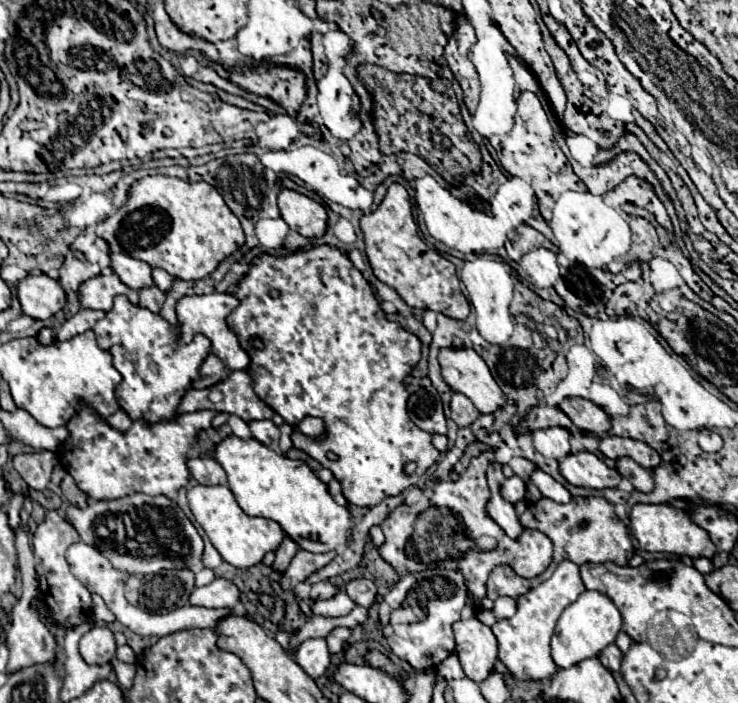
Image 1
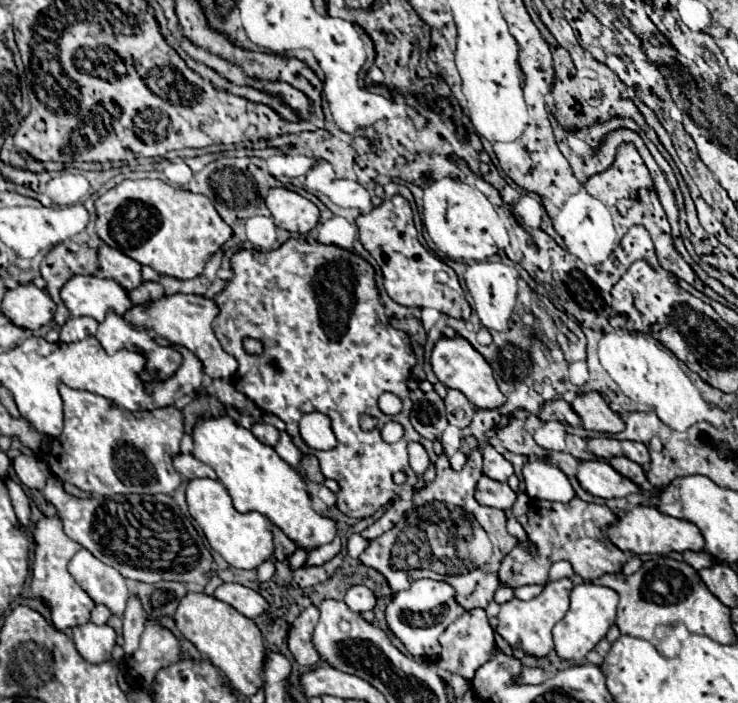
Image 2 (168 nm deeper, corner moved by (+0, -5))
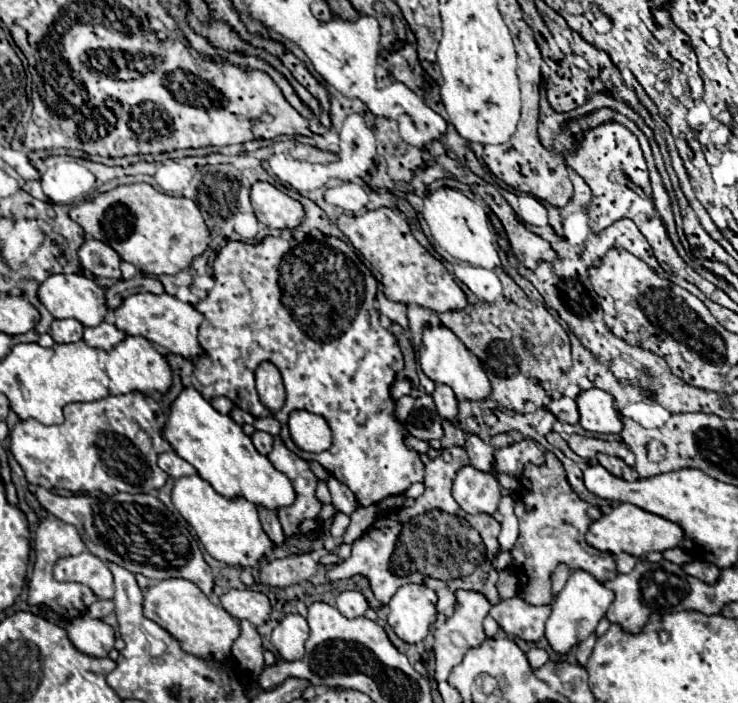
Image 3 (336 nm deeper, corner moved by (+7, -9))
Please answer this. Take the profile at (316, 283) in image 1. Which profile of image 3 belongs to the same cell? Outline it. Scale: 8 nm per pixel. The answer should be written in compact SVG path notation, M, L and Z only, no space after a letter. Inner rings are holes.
M273 236L263 238L259 244L229 240L217 252L217 258L213 262L213 278L215 278L213 290L207 294L205 300L201 300L195 306L205 320L199 326L199 344L203 348L203 354L195 360L193 374L203 386L201 393L206 400L227 396L235 406L253 414L255 418L269 416L271 412L259 402L253 372L261 362L265 360L273 362L281 372L287 390L285 406L275 414L281 426L287 424L289 414L293 410L309 410L321 414L333 432L333 444L329 450L321 454L309 454L295 446L287 427L281 428L281 438L291 452L295 452L303 460L317 460L319 464L323 464L337 480L345 482L351 488L361 506L371 506L387 496L403 494L413 482L423 482L425 466L419 460L419 454L405 446L403 438L407 432L405 426L395 418L395 404L389 394L389 388L397 372L403 370L401 348L395 336L389 334L379 322L379 312L373 308L375 276L361 262L353 246L333 236L327 236L325 240L305 238L305 242L301 244L297 244L293 238L273 238ZM253 308L261 308L259 324L255 328L253 328Z

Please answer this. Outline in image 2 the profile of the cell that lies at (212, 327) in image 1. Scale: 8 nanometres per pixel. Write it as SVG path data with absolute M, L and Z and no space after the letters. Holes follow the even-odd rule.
M174 294L174 296L164 296L162 300L156 300L154 304L150 304L148 308L142 306L134 306L130 312L126 312L126 320L130 324L134 324L136 328L152 328L158 336L166 338L172 344L184 346L190 352L194 352L202 364L204 364L204 372L214 380L214 378L232 378L234 372L238 370L238 362L234 360L234 356L230 356L228 352L224 352L224 348L220 346L214 330L212 330L212 320L218 316L218 306L214 300L204 298L204 296L194 296L194 294Z

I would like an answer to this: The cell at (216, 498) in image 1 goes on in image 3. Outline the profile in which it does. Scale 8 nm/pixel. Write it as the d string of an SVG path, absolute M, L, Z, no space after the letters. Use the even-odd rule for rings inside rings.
M199 474L177 478L171 490L171 502L179 510L179 514L189 522L189 526L197 532L199 540L203 542L205 550L219 562L229 566L253 568L271 550L275 544L263 532L257 506L243 496L225 498L217 494L209 482L205 482Z

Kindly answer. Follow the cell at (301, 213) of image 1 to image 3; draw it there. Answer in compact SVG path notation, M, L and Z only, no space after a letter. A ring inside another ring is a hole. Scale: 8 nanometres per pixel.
M255 182L251 186L251 206L259 222L269 228L297 228L303 222L303 206L271 186L269 182Z

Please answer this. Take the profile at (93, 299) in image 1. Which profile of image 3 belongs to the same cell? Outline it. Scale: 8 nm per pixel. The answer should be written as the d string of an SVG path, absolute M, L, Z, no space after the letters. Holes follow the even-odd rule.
M51 274L39 284L37 296L53 318L73 318L79 320L83 326L97 326L107 316L103 286L99 286L91 278L85 278L83 274Z

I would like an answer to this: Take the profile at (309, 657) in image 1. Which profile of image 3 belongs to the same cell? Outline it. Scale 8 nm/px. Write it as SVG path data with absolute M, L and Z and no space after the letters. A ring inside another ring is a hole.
M287 614L271 634L271 644L279 650L283 660L299 660L305 652L305 640L309 636L307 620L299 614Z

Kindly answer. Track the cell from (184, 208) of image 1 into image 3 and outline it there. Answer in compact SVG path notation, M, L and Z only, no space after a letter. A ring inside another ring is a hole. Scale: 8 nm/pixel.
M149 184L117 186L99 194L69 212L85 234L109 244L125 262L131 262L145 274L177 274L191 260L207 250L209 230L199 212L199 206L189 198L175 198L157 192Z

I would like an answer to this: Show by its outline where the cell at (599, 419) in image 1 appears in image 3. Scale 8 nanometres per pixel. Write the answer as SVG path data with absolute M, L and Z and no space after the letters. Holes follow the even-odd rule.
M599 388L585 390L577 396L577 406L581 414L581 426L597 434L617 434L621 432L621 416L615 408L615 398Z

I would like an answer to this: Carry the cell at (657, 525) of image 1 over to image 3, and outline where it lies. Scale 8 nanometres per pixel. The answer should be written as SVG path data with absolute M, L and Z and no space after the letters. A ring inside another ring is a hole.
M617 504L611 508L609 514L603 514L597 522L593 522L585 534L585 540L589 546L601 550L601 552L611 552L611 554L621 554L627 552L631 556L645 556L649 552L663 552L669 548L675 548L683 540L683 530L671 522L665 520L657 514L645 512L633 504Z

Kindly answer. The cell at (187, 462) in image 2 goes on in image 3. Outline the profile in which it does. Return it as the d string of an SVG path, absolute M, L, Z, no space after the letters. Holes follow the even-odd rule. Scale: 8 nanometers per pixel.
M173 450L159 454L159 468L163 468L171 478L191 476L191 474L197 472L189 462L185 462L183 458L179 458Z

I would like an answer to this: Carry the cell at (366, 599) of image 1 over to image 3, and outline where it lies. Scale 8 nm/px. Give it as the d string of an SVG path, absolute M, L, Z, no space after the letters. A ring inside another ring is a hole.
M341 592L337 598L337 608L345 618L357 618L365 614L369 604L361 592Z

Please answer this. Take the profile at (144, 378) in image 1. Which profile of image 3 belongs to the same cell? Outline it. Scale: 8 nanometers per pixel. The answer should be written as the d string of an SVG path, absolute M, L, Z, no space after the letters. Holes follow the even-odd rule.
M103 322L95 328L85 328L85 344L91 348L101 348L101 350L111 350L115 344L119 344L125 338L121 330L117 330L111 322Z

